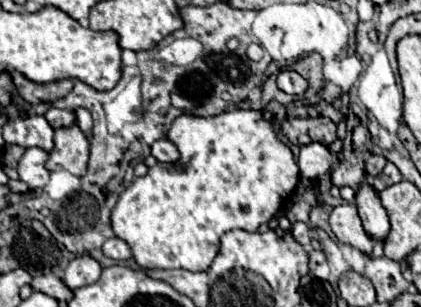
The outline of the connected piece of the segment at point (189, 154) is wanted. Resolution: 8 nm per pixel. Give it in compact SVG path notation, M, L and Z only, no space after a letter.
M234 110L212 118L192 118L184 114L172 122L166 138L178 146L180 162L158 162L146 176L134 178L112 210L112 230L130 246L140 268L208 270L218 252L220 236L234 228L256 232L260 224L268 222L286 204L300 178L290 148L276 138L272 124L262 120L262 112Z

